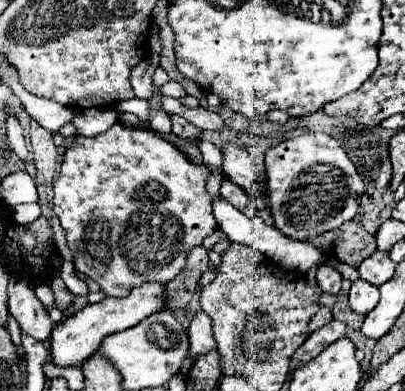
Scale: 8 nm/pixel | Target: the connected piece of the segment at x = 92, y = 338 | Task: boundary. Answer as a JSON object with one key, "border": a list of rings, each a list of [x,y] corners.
{"border":[[[144,283],[140,287],[134,287],[128,297],[104,297],[100,303],[80,309],[76,315],[72,315],[72,319],[66,319],[54,327],[54,331],[50,335],[52,363],[60,365],[60,367],[80,365],[100,347],[100,343],[106,335],[130,329],[130,327],[138,325],[142,319],[146,319],[148,315],[164,311],[166,309],[164,295],[166,295],[164,283]]]}

